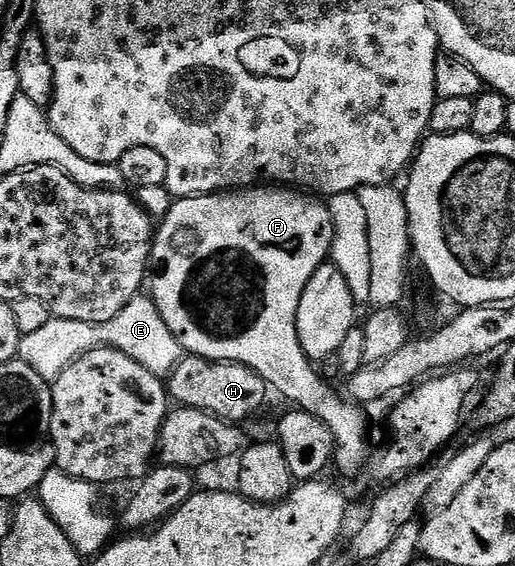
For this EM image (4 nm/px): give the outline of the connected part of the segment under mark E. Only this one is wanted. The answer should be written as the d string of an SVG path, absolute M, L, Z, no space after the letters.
M139 292L129 304L120 308L120 312L116 312L116 316L112 316L112 320L104 320L104 324L51 317L44 328L22 335L18 358L32 367L41 378L53 380L64 372L64 368L68 368L68 364L100 346L124 352L124 356L136 360L136 364L144 364L148 372L159 376L170 375L184 356L182 345L176 336L172 336L172 328L164 324L164 316L160 316L160 308L156 308L153 298L149 293Z

